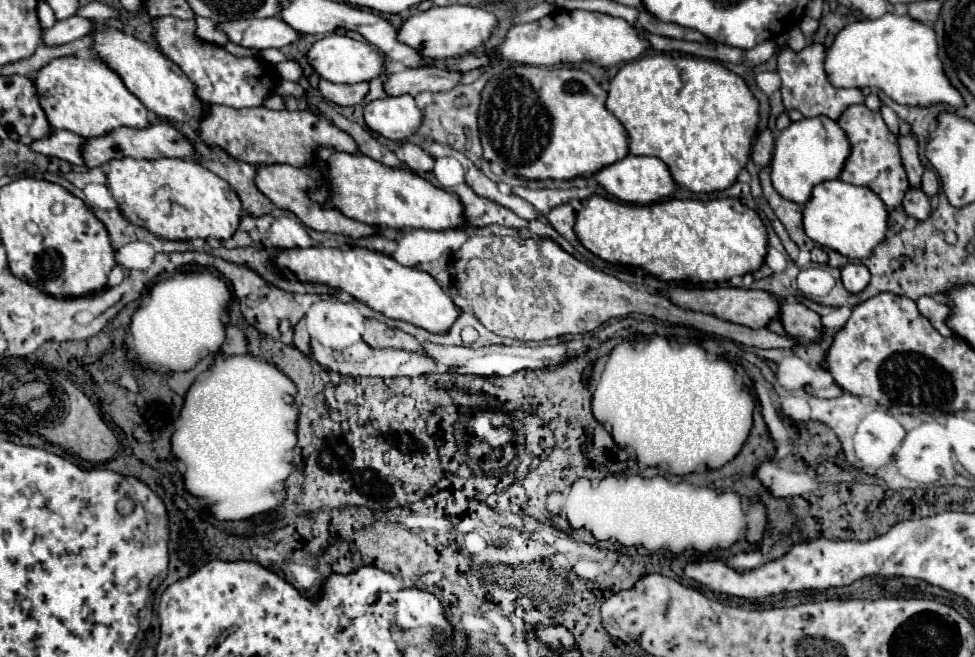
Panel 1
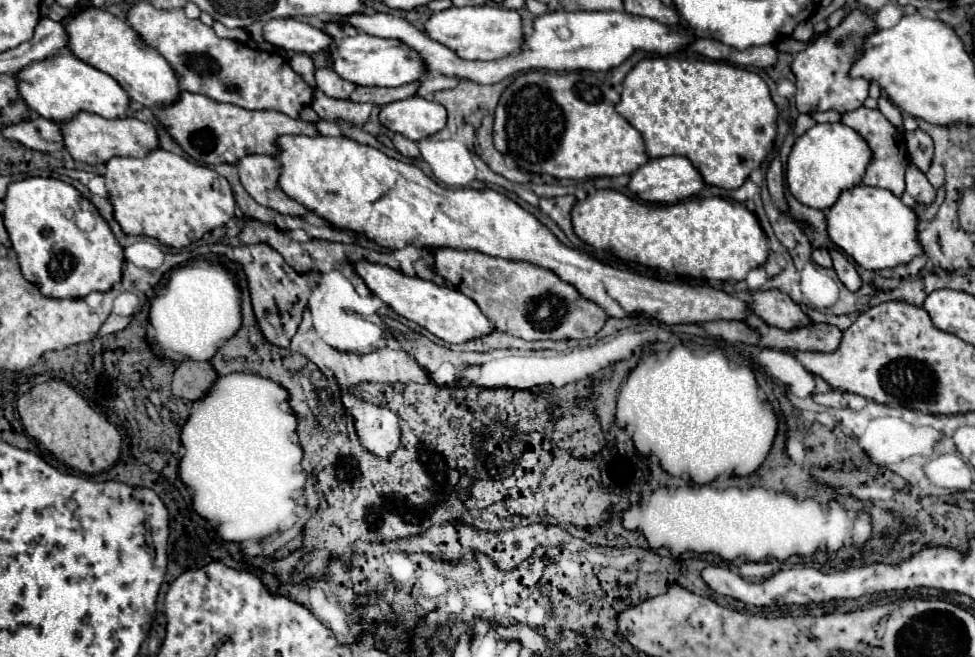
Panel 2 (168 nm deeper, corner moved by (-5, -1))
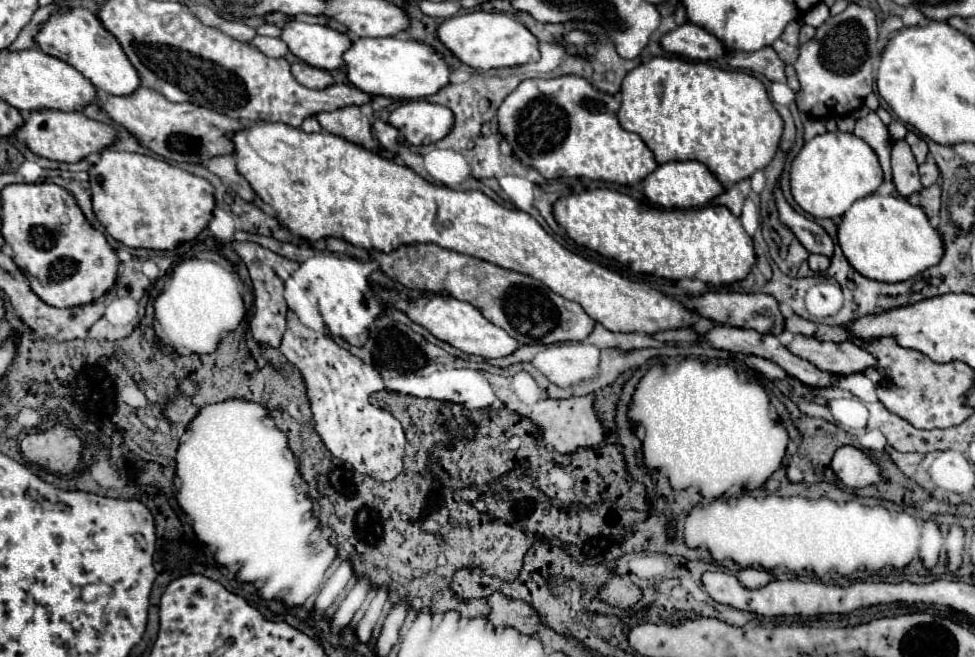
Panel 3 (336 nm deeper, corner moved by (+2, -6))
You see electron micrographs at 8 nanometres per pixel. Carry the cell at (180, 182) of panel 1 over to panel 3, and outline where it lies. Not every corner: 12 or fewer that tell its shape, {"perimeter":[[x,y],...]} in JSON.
{"perimeter":[[107,148],[93,212],[131,248],[173,250],[213,218],[205,178]]}

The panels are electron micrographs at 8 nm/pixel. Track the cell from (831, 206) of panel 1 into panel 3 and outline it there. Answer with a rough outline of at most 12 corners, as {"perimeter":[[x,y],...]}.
{"perimeter":[[879,192],[837,222],[849,264],[901,282],[943,256],[919,206]]}

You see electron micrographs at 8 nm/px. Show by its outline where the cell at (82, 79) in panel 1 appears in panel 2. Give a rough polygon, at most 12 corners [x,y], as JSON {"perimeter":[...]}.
{"perimeter":[[74,55],[14,73],[30,111],[128,115],[126,91]]}

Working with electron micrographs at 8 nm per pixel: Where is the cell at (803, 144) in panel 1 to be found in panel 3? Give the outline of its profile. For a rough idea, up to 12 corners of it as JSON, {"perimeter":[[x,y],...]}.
{"perimeter":[[849,132],[805,142],[791,194],[839,218],[883,182],[877,156]]}

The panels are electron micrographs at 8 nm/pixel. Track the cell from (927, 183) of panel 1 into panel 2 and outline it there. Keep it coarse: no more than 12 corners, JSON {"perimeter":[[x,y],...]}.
{"perimeter":[[932,163],[926,177],[936,189],[944,185],[944,167]]}

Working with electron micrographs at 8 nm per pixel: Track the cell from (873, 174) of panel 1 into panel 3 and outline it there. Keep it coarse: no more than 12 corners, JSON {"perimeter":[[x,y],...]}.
{"perimeter":[[875,112],[853,130],[879,158],[883,180],[891,174],[893,138]]}

